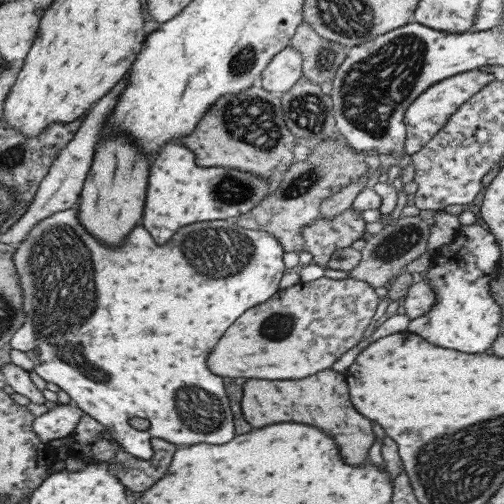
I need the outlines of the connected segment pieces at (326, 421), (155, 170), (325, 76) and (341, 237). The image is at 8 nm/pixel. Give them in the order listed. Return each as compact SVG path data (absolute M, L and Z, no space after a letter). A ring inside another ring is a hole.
M324 370L302 380L246 380L242 386L242 414L252 426L260 428L278 422L312 424L332 434L336 442L342 444L340 452L348 464L364 464L368 460L368 448L374 444L374 430L370 426L370 420L358 414L358 410L352 406L346 380L342 382L342 374Z
M166 144L164 150L158 151L158 156L149 170L148 196L146 196L142 224L146 226L146 230L152 234L152 238L158 244L164 244L178 228L191 225L193 222L226 219L234 221L266 198L266 192L271 183L269 179L263 179L257 174L240 169L226 170L226 168L218 168L218 166L210 166L210 168L196 166L194 154L180 144Z
M306 21L298 25L289 46L302 56L303 76L319 85L333 79L351 49L322 38Z
M347 209L332 219L320 216L312 224L303 228L305 243L303 250L310 252L315 265L325 266L333 252L356 242L366 232L366 222L362 212Z

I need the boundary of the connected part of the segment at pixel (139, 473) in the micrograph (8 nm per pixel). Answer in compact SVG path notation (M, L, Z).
M151 438L150 444L153 450L152 458L144 460L132 457L122 445L118 445L115 455L108 462L123 466L116 475L125 488L132 490L134 494L154 486L154 482L158 482L158 478L166 474L166 468L177 451L175 444L161 438Z

